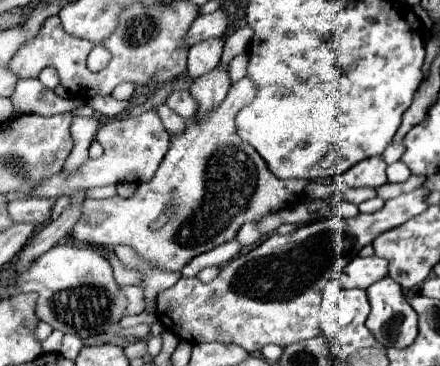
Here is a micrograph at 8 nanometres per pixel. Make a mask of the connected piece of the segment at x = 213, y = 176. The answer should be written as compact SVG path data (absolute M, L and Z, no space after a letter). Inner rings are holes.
M249 78L233 84L223 104L207 120L187 120L185 132L171 138L169 152L153 180L139 184L131 198L87 198L83 214L69 232L69 238L103 248L127 244L159 268L181 270L191 258L233 240L243 224L259 222L263 216L287 208L287 200L295 194L299 198L309 180L275 178L253 146L239 138L233 120L253 98L255 84ZM165 210L171 210L169 222L159 230L151 230L149 226Z

